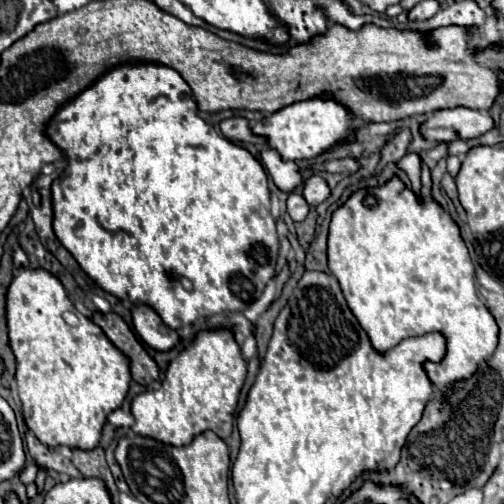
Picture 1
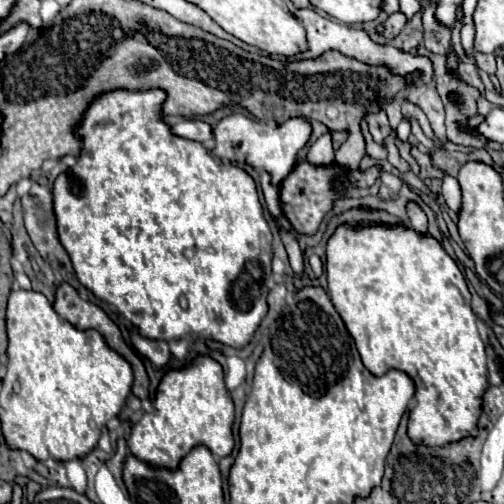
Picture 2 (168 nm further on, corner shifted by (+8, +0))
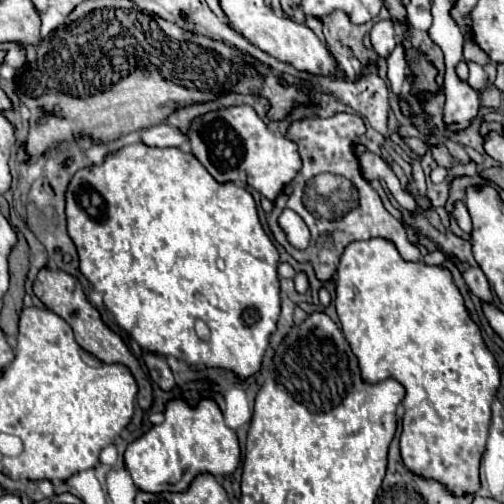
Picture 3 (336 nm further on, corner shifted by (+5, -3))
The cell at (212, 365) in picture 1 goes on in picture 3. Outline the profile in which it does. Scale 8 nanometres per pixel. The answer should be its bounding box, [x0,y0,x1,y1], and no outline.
[125,397,239,493]

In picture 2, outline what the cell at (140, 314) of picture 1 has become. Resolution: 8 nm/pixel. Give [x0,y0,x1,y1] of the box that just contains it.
[132,328,170,368]

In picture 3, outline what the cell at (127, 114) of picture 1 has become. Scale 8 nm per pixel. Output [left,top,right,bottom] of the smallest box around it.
[65,141,279,379]

